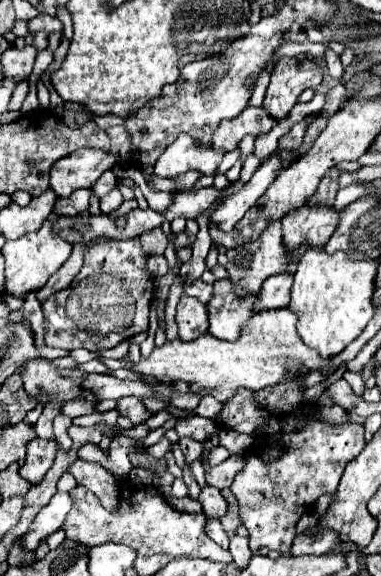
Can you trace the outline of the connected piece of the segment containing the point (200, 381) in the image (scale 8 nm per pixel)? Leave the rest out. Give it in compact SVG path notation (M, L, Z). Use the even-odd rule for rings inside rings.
M291 309L261 311L247 321L237 341L219 341L209 333L189 343L181 339L165 341L165 345L155 347L149 357L141 357L139 365L133 365L131 369L141 375L157 377L165 385L173 385L181 379L189 383L193 393L209 391L215 399L227 401L239 387L257 391L287 379L287 367L289 375L295 377L301 365L311 369L329 365L329 359L319 359L319 355L301 341L295 323L297 317Z

